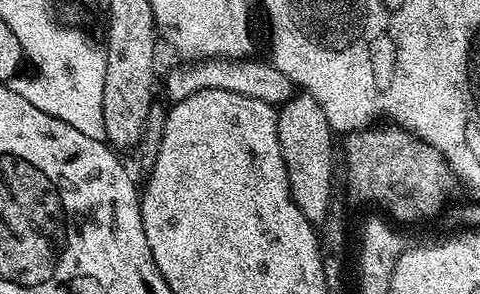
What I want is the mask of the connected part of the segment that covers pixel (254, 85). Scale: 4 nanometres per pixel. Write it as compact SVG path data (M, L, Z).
M204 58L202 60L192 61L190 64L179 64L183 66L175 66L167 74L167 79L162 79L161 90L167 93L168 103L174 104L185 100L189 96L193 96L202 90L224 90L225 92L233 92L241 96L249 96L253 100L261 100L265 104L273 107L280 107L284 102L291 99L291 95L296 93L297 87L294 82L289 81L285 76L285 72L277 72L275 66L270 61L255 62L256 60L242 60L240 58Z

